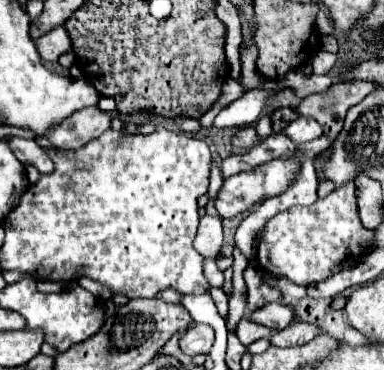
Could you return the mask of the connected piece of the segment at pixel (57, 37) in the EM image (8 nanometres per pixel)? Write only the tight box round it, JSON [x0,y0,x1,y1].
[36,26,72,60]

